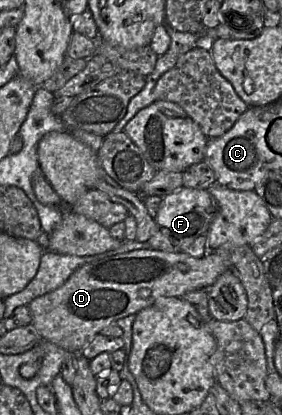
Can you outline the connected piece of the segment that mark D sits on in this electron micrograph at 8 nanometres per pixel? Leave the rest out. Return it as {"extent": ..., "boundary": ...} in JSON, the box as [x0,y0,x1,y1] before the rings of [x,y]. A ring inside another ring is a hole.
{"extent":[28,249,227,354],"boundary":[[[141,249],[108,256],[80,267],[62,286],[32,300],[28,305],[32,315],[31,323],[44,340],[54,343],[66,352],[78,354],[96,335],[101,334],[105,327],[117,320],[136,315],[152,306],[157,299],[183,297],[194,290],[208,289],[227,270],[223,257],[216,253],[207,253],[202,258],[195,258],[185,252]]]}

